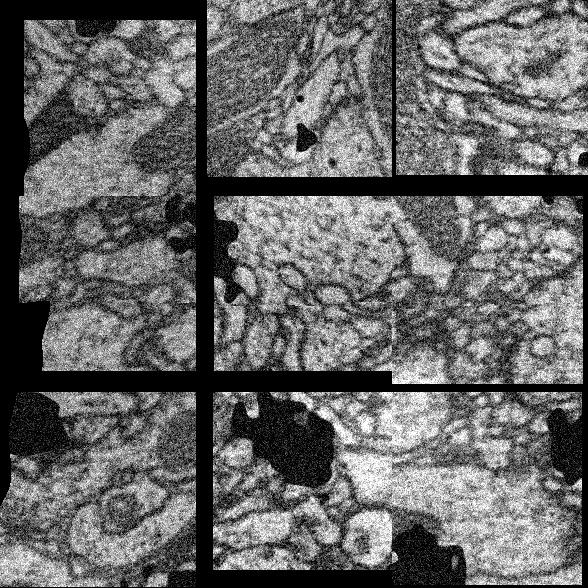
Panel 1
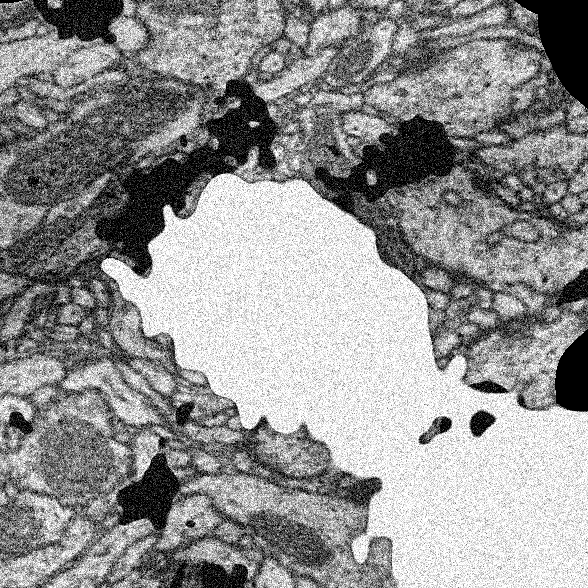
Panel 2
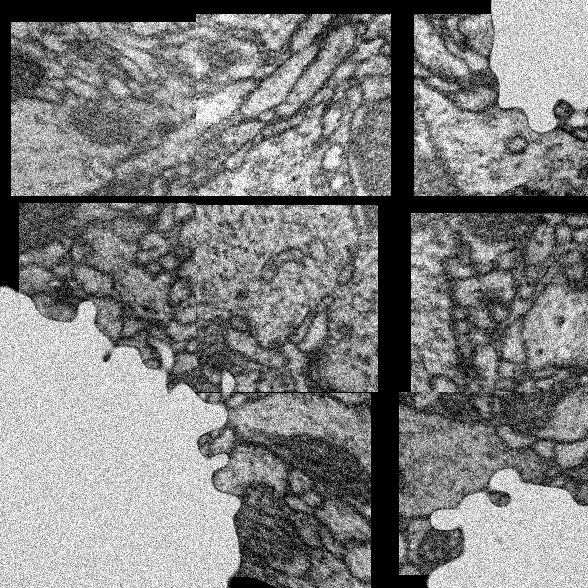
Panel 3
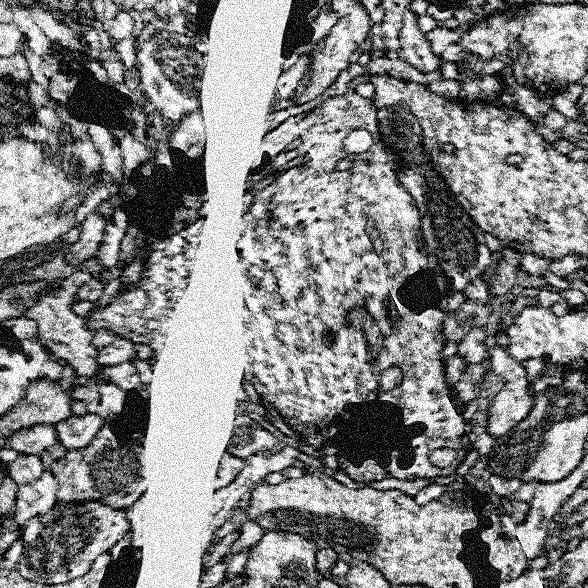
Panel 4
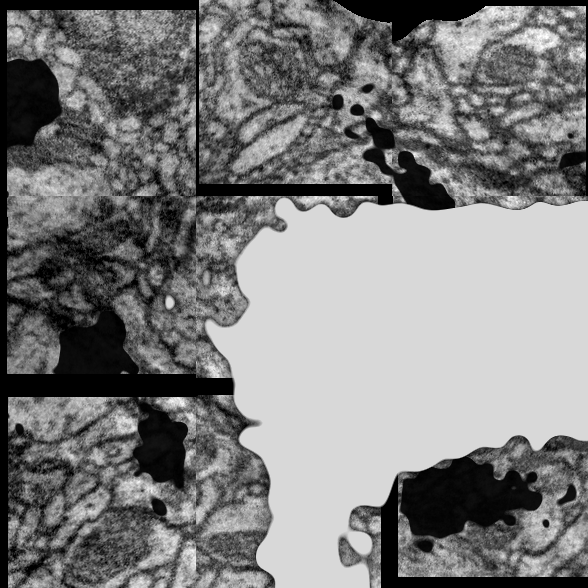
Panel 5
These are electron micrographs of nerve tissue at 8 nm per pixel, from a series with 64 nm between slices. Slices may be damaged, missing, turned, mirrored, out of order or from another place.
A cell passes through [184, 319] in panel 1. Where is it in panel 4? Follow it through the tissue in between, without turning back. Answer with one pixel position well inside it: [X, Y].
[46, 403]

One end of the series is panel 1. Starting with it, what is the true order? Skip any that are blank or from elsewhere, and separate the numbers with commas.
1, 2, 3, 4, 5

